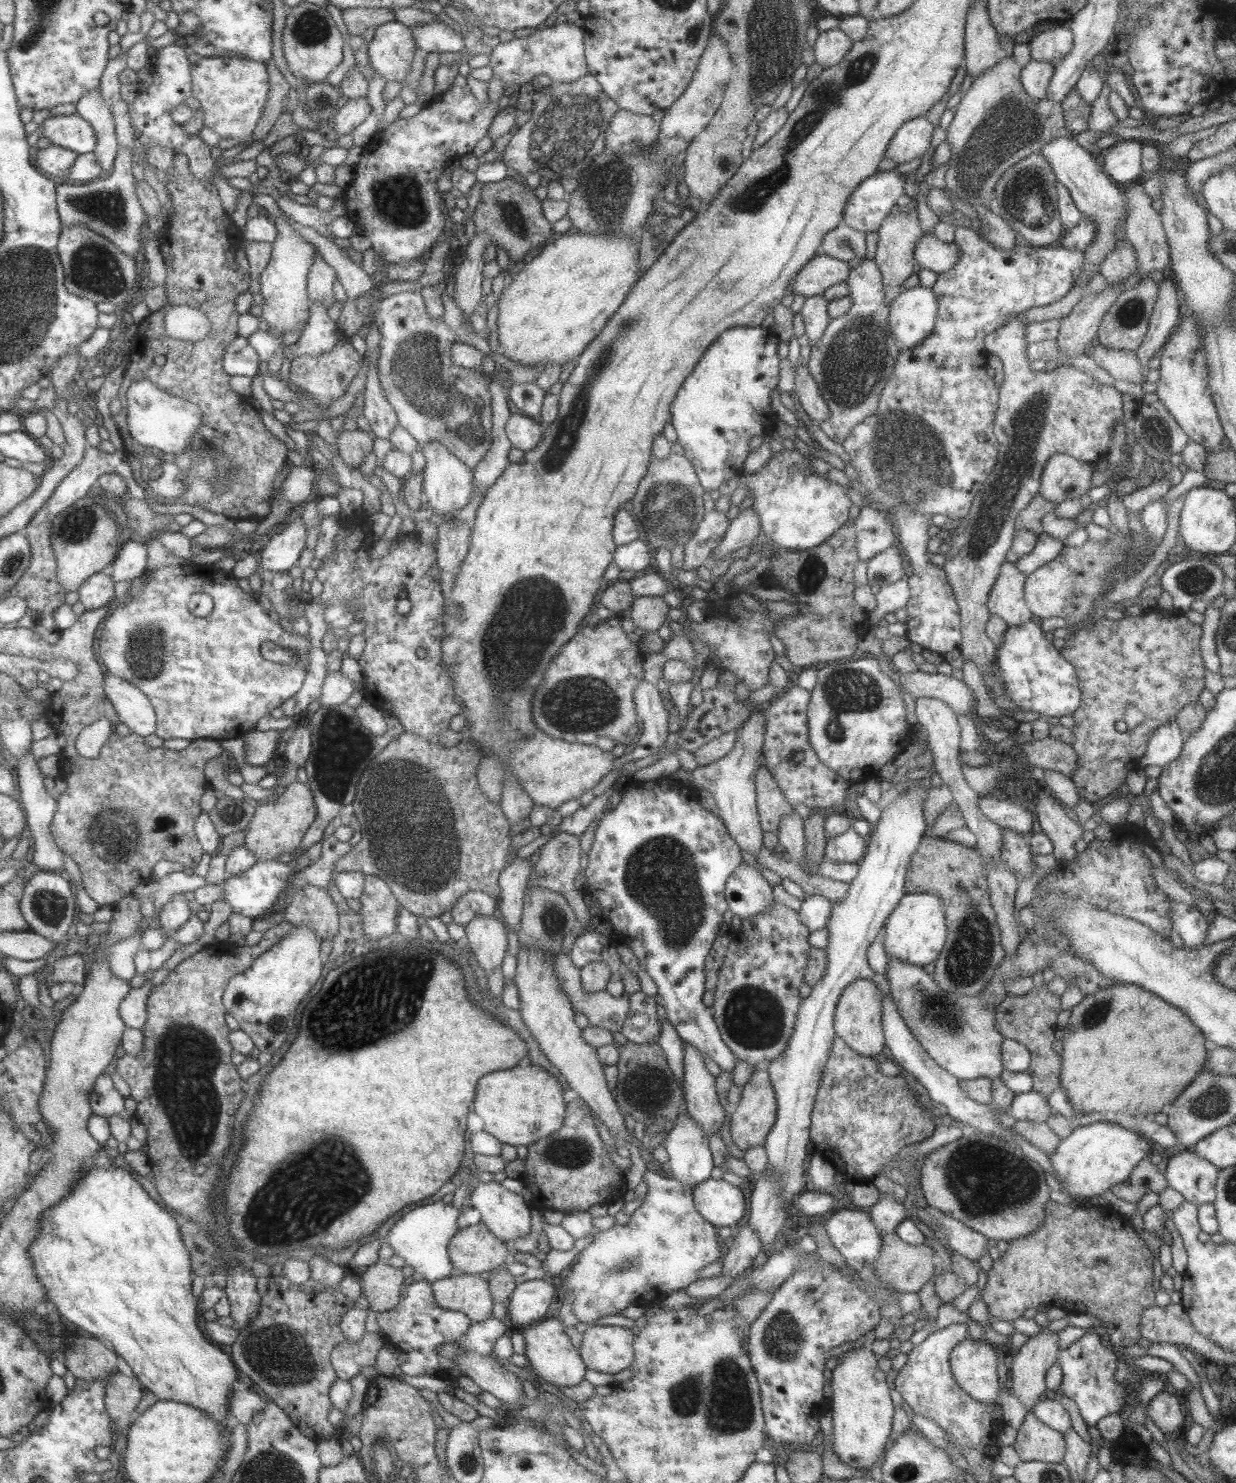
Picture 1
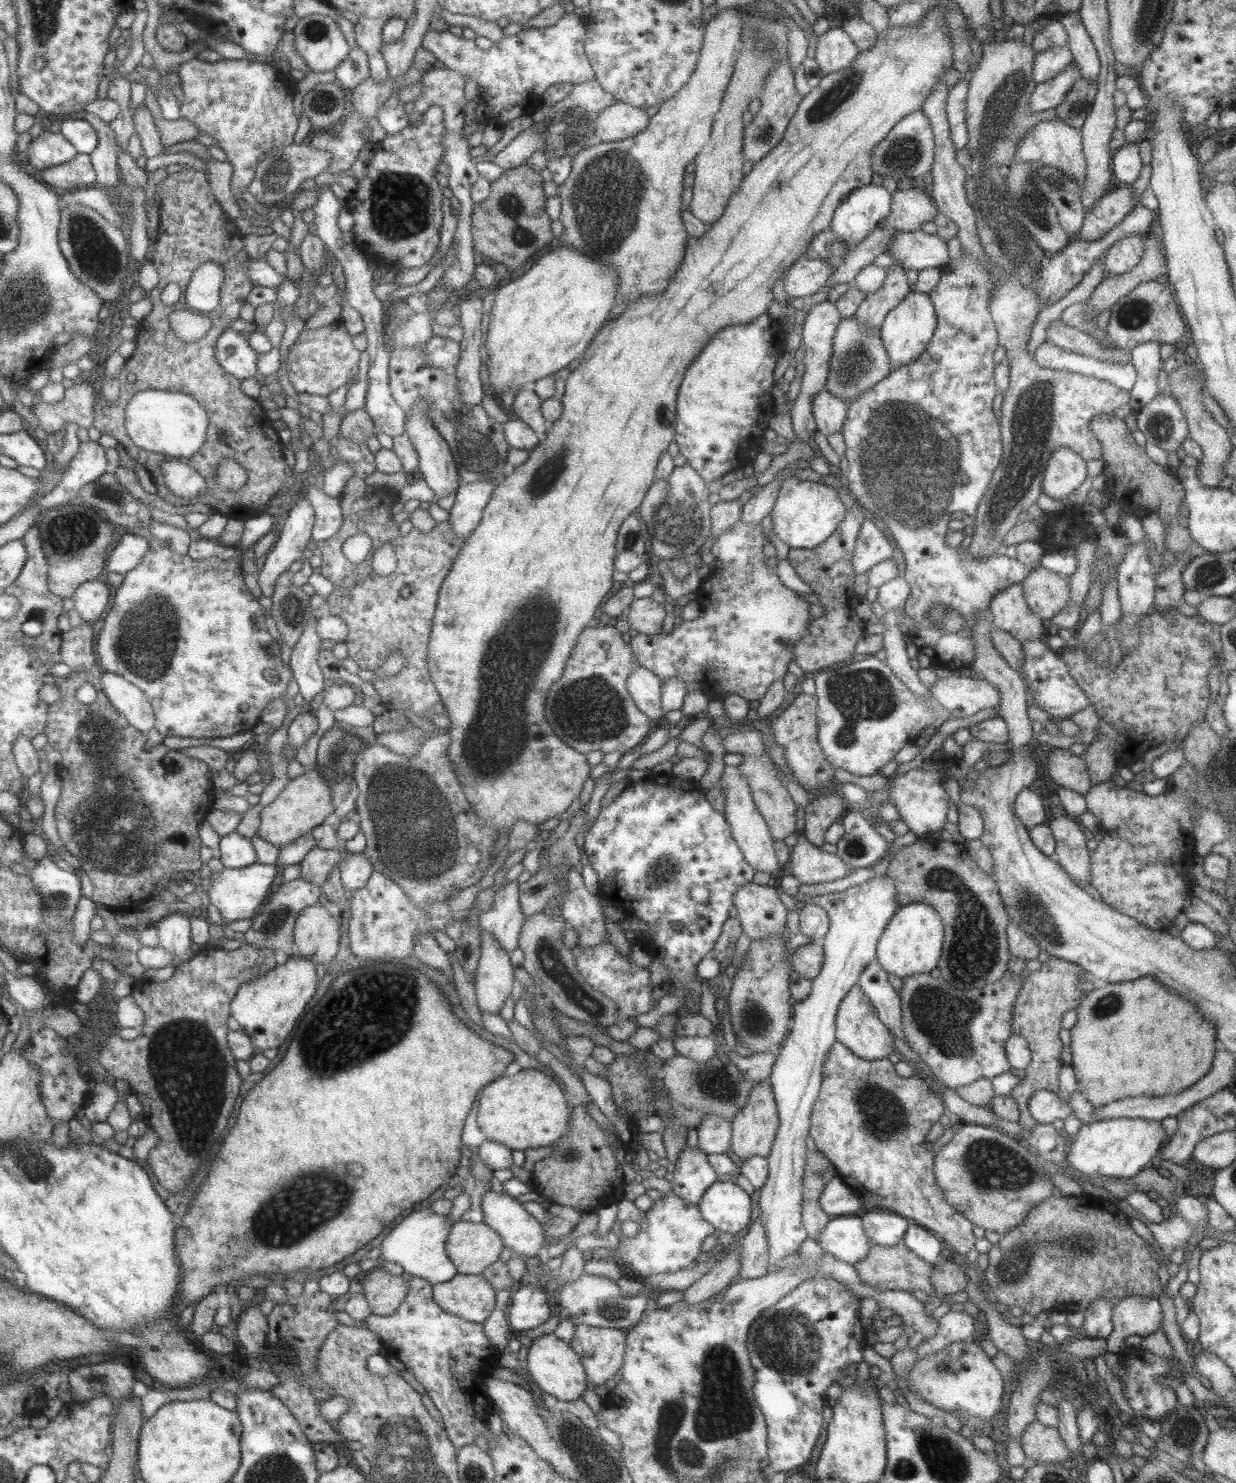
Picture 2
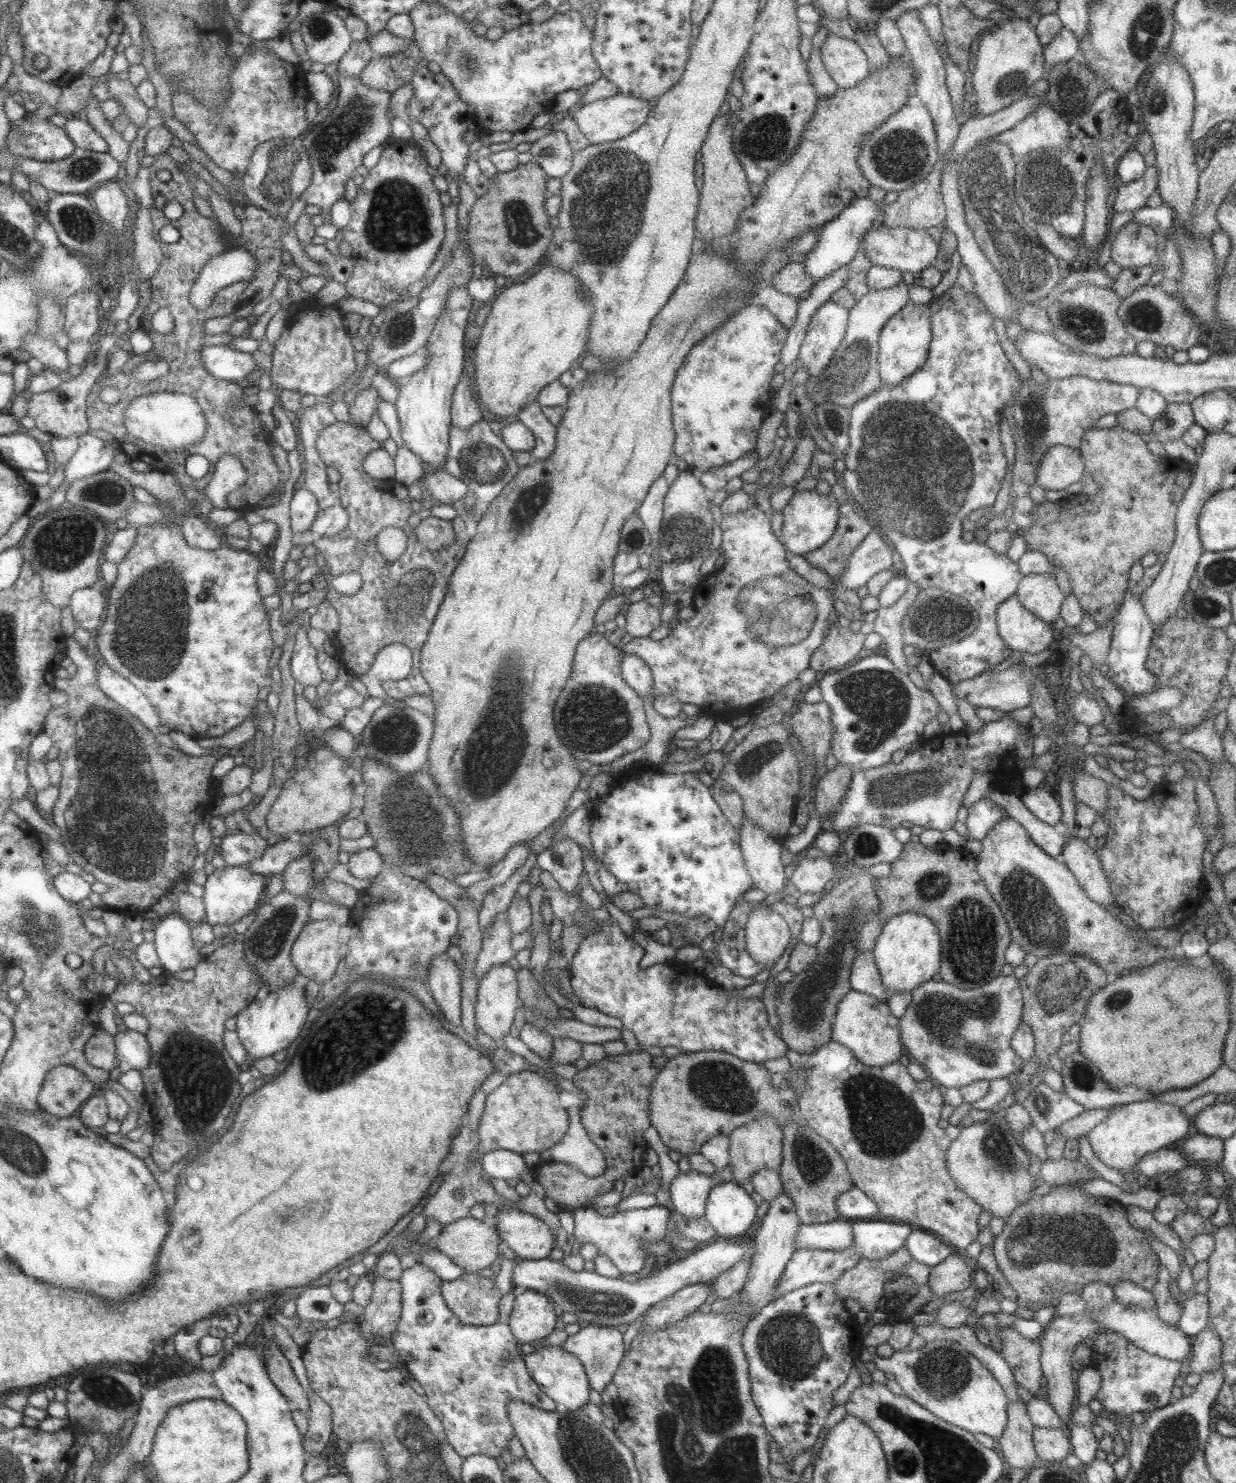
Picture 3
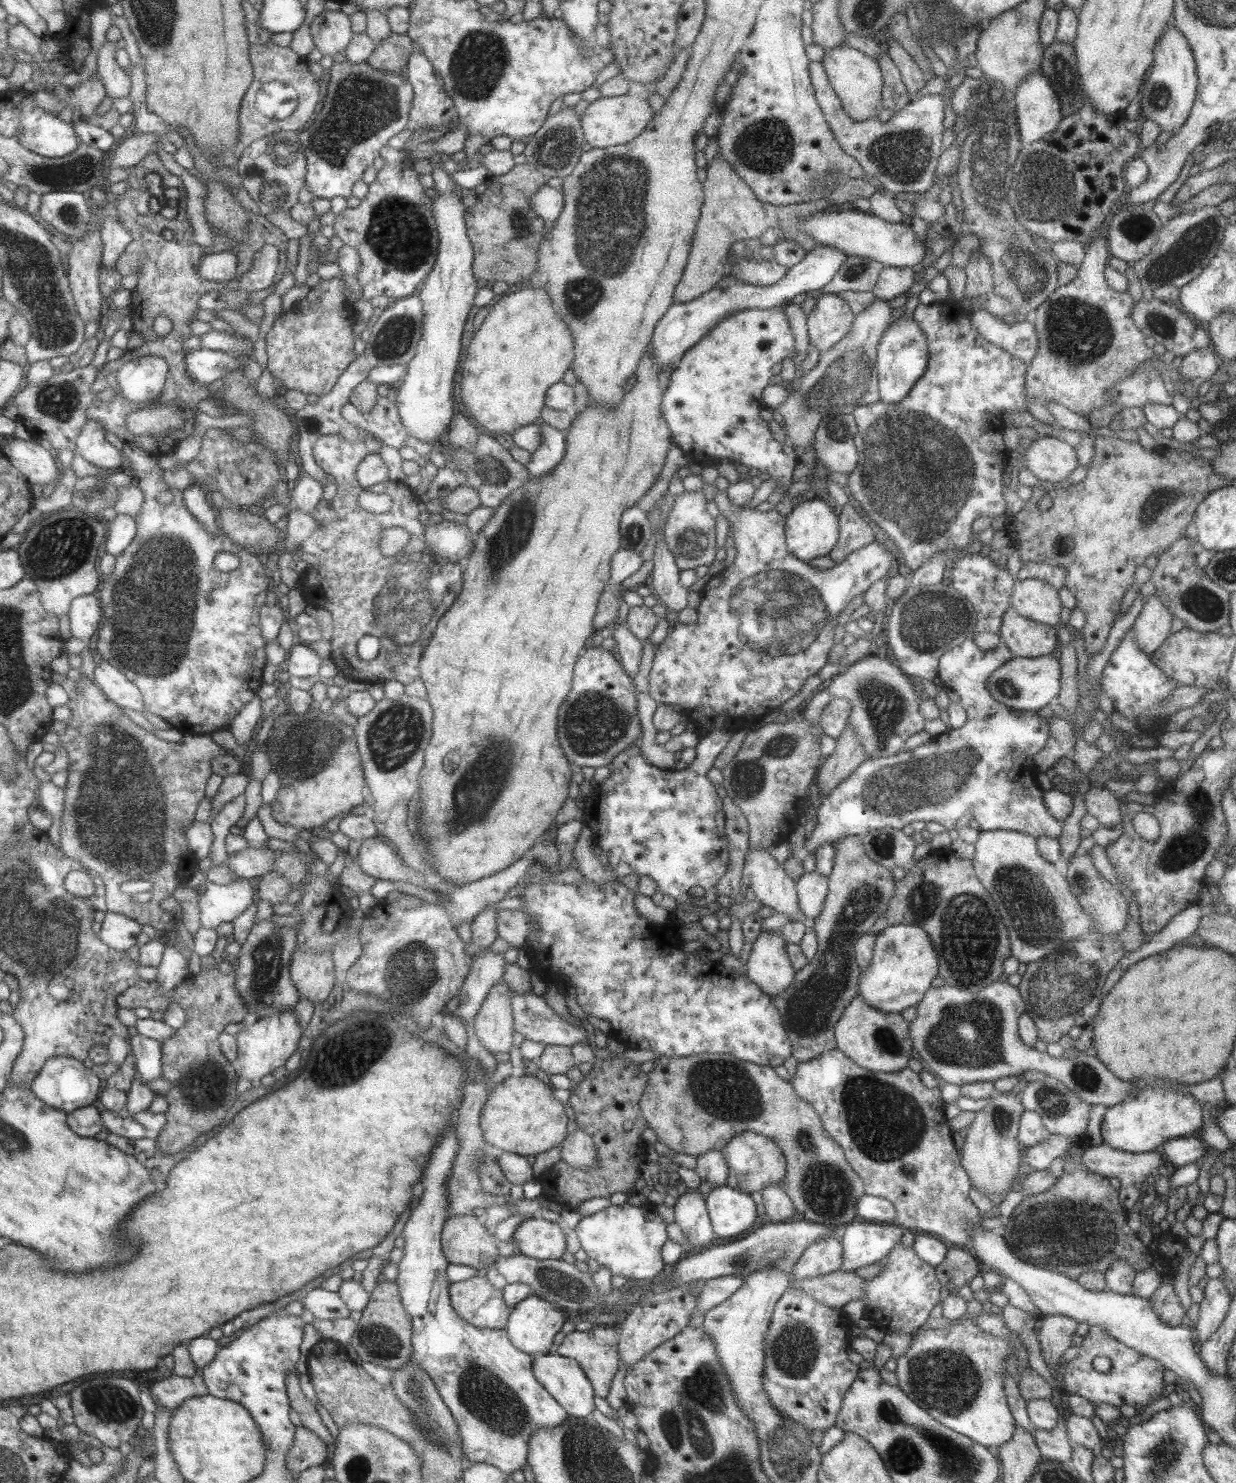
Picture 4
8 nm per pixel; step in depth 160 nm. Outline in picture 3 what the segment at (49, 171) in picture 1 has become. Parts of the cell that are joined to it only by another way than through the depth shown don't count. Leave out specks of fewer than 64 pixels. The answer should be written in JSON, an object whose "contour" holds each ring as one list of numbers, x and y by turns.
{"contour":[[47,118,12,125,7,135,8,150,17,156,55,161,71,156,77,149,64,126,57,127]]}

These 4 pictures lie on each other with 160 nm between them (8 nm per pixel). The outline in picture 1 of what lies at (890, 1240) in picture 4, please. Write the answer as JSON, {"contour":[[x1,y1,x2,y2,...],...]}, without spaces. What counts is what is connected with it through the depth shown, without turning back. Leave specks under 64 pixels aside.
{"contour":[[880,1193,867,1214,880,1234,893,1233,901,1220,908,1217,903,1203,896,1201,892,1195,886,1193]]}

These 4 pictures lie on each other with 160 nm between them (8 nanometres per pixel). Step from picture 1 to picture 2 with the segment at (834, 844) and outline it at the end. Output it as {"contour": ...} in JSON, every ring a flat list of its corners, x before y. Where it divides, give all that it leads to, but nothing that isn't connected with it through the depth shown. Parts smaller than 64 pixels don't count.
{"contour":[[848,807,840,821,843,834,836,842,835,854,853,869,877,863,889,848,885,839,873,829,873,821,859,807]]}

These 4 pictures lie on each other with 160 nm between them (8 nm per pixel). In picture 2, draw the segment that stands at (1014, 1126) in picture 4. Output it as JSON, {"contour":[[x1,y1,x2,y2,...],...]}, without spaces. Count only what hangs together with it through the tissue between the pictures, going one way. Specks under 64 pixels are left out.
{"contour":[[964,1123,933,1157,933,1173,948,1206,952,1206,971,1224,1001,1235,1019,1226,1035,1205,1051,1196,1052,1183,1035,1157,1036,1154,1029,1153,1028,1147,1014,1136,1005,1135,993,1126]]}

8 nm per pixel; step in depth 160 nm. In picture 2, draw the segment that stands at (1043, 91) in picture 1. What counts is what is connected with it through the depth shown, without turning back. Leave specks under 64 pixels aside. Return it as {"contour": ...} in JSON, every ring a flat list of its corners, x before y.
{"contour":[[1067,45,1054,46,1036,53,1031,70,1031,77,1035,85,1051,80,1055,74,1059,74,1063,68,1069,66,1071,59,1073,59,1072,54]]}

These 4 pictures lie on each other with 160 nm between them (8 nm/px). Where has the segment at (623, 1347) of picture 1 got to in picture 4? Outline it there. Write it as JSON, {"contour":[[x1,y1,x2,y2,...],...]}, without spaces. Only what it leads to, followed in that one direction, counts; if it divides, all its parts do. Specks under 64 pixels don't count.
{"contour":[[615,1325,592,1326,588,1331,568,1332,562,1342,556,1346,556,1353,568,1359,576,1360,579,1368,585,1373,594,1391,594,1396,606,1398,611,1380,618,1371,619,1353,618,1353,618,1331]]}

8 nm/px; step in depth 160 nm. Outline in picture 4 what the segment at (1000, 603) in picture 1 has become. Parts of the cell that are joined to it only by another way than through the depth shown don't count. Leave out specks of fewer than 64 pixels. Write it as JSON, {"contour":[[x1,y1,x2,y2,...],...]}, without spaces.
{"contour":[[1008,608,1001,617,998,636,1013,657,1035,658,1057,648,1057,627,1041,624]]}

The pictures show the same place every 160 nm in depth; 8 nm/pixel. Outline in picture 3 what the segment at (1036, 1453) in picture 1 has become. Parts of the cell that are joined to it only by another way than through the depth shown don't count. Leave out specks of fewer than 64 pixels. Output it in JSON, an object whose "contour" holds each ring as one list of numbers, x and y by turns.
{"contour":[[1034,1426,1032,1442,1039,1463,1063,1462,1071,1454,1071,1444,1066,1428,1041,1428]]}

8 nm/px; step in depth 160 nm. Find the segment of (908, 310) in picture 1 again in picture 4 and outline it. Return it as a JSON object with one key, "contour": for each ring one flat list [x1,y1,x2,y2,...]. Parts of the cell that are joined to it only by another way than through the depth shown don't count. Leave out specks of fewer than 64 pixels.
{"contour":[[902,315,890,322,876,346,875,368,880,401,884,404,899,402,925,372,927,361,928,340,912,317]]}

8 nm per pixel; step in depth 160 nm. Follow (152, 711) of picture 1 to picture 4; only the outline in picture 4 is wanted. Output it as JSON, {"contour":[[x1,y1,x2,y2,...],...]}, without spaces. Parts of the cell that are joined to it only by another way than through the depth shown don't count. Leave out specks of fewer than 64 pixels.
{"contour":[[102,660,95,668,95,681,107,698,122,709,146,712,142,690,118,666]]}

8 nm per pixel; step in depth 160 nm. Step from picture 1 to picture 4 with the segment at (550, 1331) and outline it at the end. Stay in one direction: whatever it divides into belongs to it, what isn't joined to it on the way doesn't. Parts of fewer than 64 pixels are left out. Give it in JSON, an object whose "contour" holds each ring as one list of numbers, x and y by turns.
{"contour":[[557,1353,537,1354,532,1357,532,1373,535,1380,563,1408,566,1415,574,1418,587,1418,592,1415,595,1408,594,1391,576,1360,559,1356]]}

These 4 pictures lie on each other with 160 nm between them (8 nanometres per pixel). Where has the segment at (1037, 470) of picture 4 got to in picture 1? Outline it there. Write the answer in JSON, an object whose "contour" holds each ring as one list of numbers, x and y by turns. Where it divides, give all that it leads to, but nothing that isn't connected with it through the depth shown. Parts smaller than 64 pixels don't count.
{"contour":[[1065,454,1052,455,1043,467,1038,495,1055,504,1080,499,1088,493,1093,472,1089,463]]}

